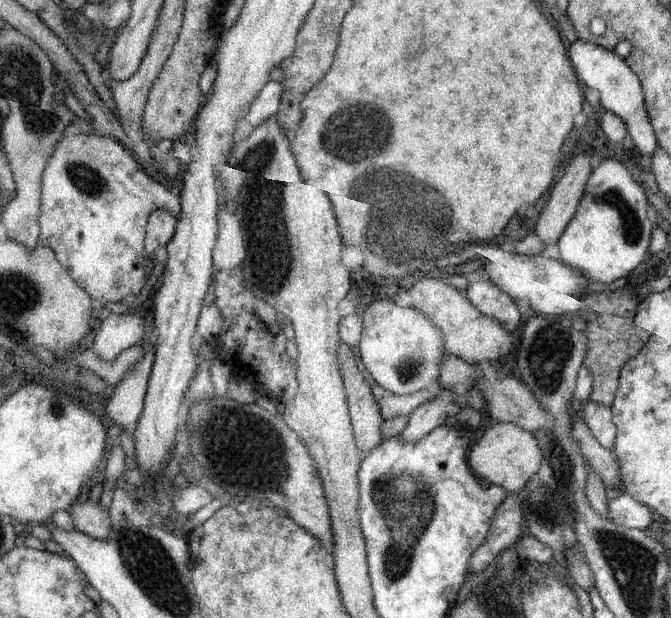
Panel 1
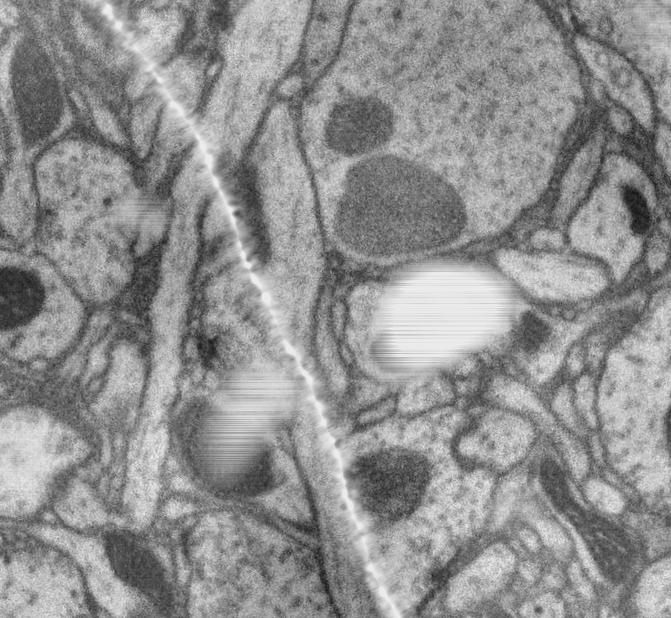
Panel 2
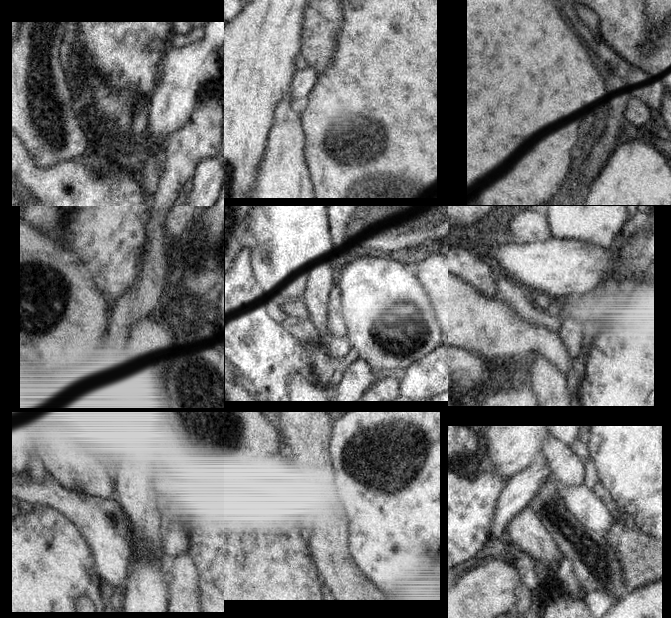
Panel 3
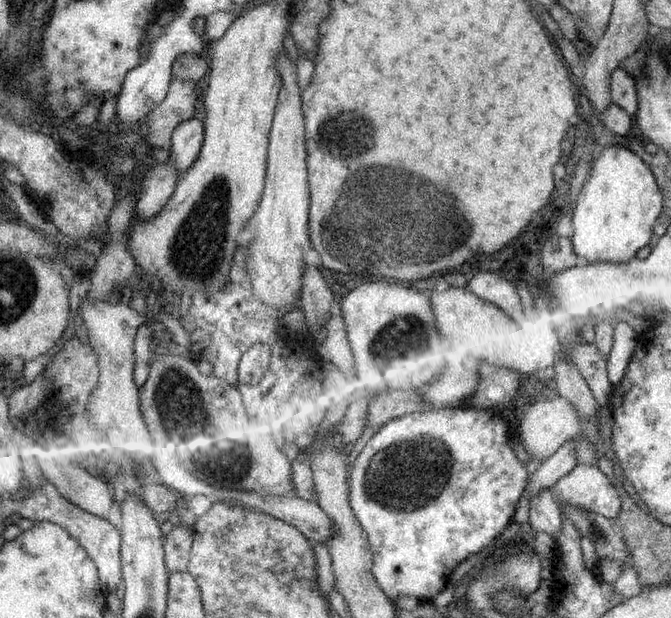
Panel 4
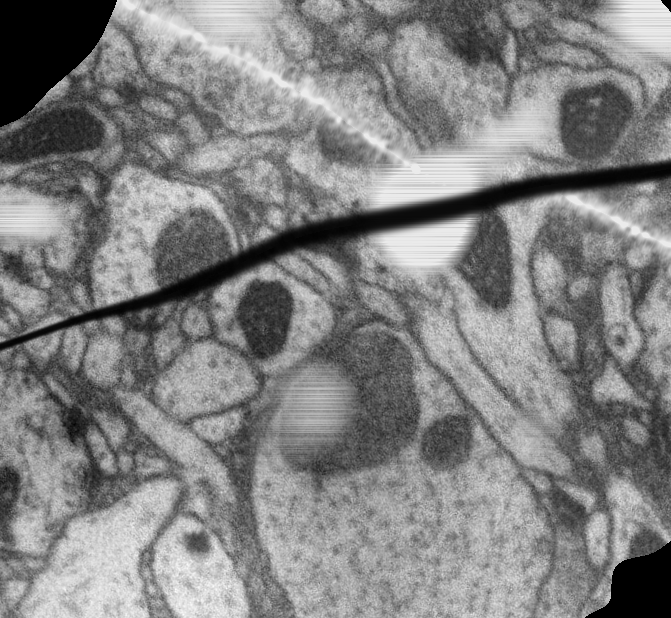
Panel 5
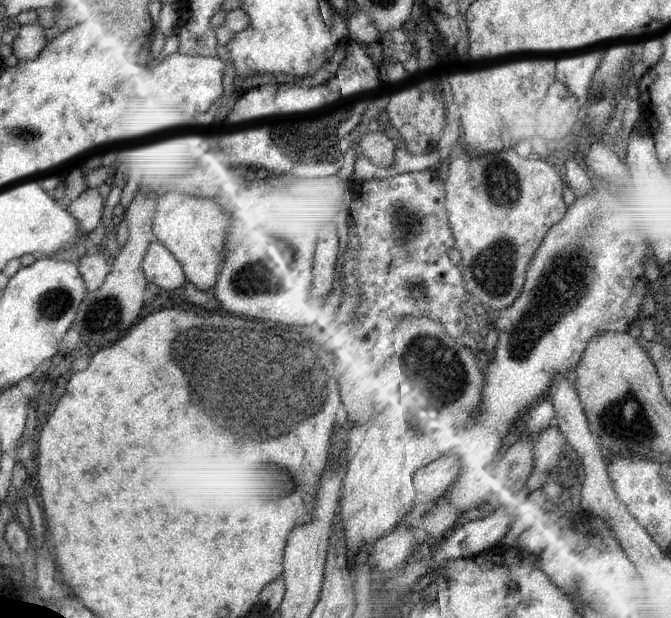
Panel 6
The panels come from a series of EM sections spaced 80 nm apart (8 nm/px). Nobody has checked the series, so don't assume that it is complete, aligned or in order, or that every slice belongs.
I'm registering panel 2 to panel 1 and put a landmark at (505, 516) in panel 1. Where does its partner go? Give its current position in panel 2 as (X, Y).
(490, 503)

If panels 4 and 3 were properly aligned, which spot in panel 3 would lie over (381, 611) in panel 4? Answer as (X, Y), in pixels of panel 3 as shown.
(364, 589)

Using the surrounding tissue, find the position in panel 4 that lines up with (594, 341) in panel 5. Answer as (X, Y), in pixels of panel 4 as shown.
(169, 108)

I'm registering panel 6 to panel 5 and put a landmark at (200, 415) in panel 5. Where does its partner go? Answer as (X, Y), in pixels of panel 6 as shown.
(168, 247)

